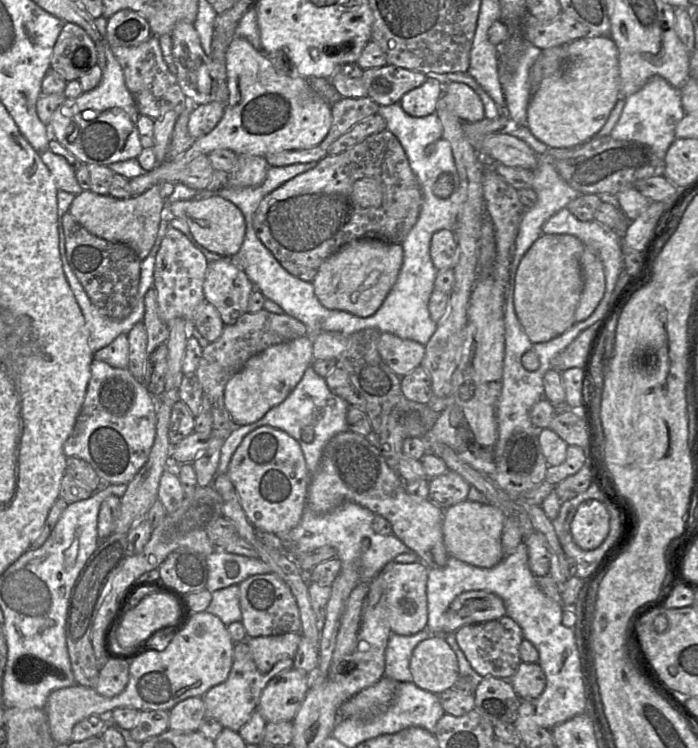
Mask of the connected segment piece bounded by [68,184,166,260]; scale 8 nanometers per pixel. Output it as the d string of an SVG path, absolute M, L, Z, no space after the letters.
M156 184L143 194L128 199L82 191L76 195L68 211L91 234L110 242L124 243L132 248L139 259L144 260L156 241L165 206L166 199L161 197L160 186Z

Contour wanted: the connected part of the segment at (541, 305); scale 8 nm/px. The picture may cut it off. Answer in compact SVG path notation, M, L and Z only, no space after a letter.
M542 234L523 256L514 287L517 318L528 338L544 343L575 324L575 312L583 291L580 258L584 244L570 234Z

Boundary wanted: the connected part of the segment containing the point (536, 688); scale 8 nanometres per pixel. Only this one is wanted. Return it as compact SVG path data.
M521 662L509 681L522 700L536 700L546 687L546 676L538 663Z

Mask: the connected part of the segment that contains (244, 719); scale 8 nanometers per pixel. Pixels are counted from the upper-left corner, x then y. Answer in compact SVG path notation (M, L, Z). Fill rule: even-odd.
M247 641L235 643L233 651L233 664L227 679L210 688L202 697L206 716L216 719L223 728L229 728L239 732L241 727L248 722L251 715L256 711L261 694L269 681L281 672L294 668L292 658L284 658L278 661L273 668L266 672L260 672L252 657L252 653Z

